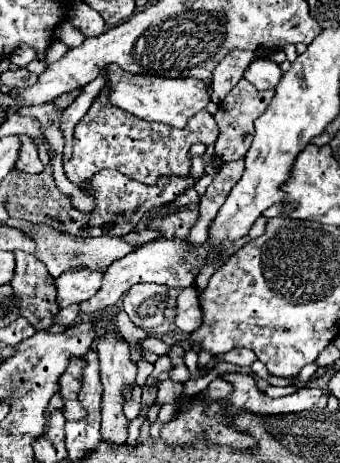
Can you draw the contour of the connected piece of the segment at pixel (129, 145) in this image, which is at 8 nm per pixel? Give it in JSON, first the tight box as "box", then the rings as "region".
{"box":[65,89,219,187],"region":[[[105,89],[93,99],[93,105],[87,111],[87,115],[75,125],[73,157],[65,163],[65,175],[77,187],[83,187],[83,183],[87,183],[101,169],[115,169],[145,185],[155,185],[161,177],[169,175],[187,177],[191,167],[187,153],[191,146],[196,143],[211,145],[217,141],[217,135],[219,127],[207,109],[193,115],[193,119],[189,119],[189,123],[183,129],[177,129],[137,119],[135,115],[129,115],[119,107],[113,107],[107,101]]]}

